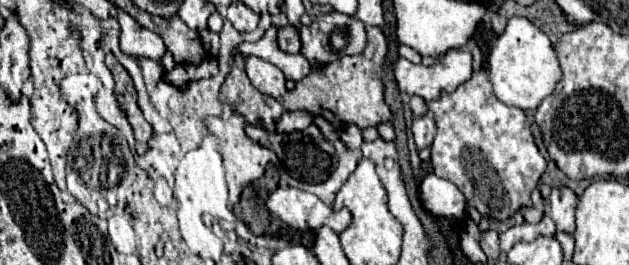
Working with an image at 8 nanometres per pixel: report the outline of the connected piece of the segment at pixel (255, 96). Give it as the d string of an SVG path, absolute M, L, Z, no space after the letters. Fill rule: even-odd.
M242 55L234 57L232 71L220 89L220 101L230 103L232 109L238 111L250 125L260 125L266 131L274 131L280 115L284 113L279 101L262 95L256 87L252 87L244 71Z

